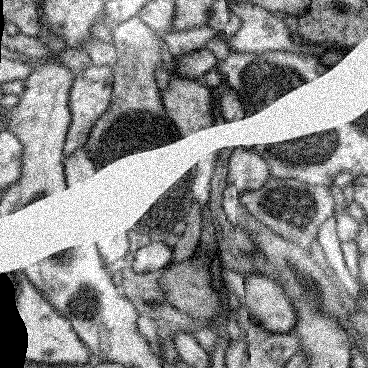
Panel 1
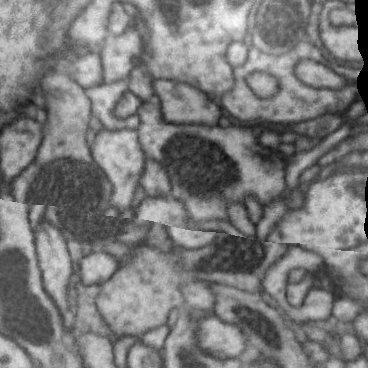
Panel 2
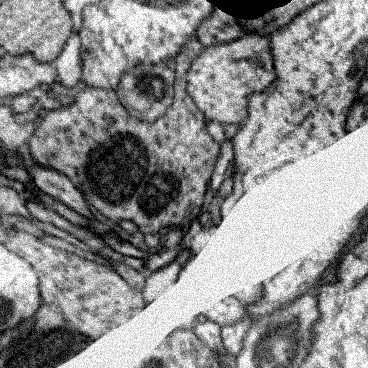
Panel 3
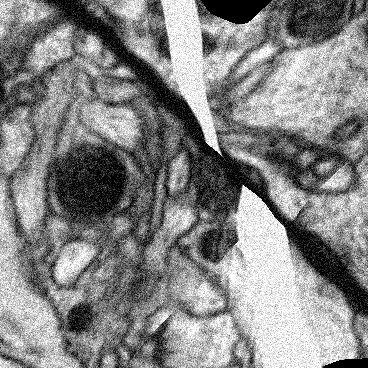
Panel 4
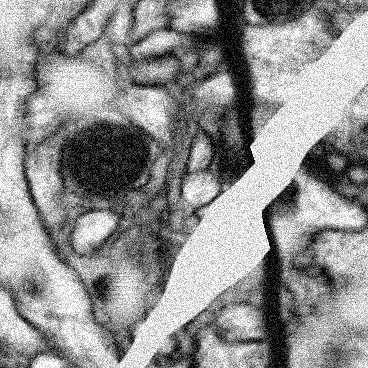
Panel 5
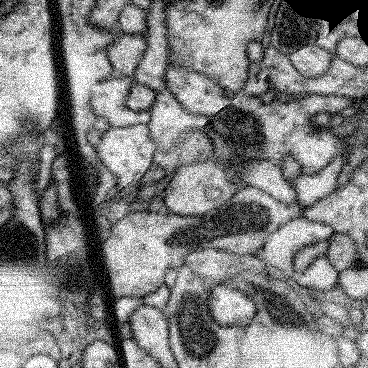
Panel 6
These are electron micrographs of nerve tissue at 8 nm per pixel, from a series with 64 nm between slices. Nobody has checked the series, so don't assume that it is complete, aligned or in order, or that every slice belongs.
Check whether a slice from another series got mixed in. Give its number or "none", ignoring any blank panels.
3

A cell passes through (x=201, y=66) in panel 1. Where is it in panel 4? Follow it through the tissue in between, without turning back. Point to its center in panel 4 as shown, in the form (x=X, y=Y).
(x=111, y=90)

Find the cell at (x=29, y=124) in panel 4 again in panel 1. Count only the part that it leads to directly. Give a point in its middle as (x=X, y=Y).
(x=91, y=92)

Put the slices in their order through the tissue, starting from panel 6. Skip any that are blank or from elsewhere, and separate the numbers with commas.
6, 2, 1, 5, 4

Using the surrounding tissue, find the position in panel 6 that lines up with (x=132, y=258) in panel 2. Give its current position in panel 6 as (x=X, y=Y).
(x=124, y=225)

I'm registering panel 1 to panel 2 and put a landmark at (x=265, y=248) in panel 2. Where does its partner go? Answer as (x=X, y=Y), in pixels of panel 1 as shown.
(x=317, y=198)

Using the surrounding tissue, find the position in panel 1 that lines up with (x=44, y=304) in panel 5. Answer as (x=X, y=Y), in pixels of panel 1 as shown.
(x=96, y=320)

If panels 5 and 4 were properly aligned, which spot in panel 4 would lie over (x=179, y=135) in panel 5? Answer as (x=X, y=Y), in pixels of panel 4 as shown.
(x=154, y=149)

